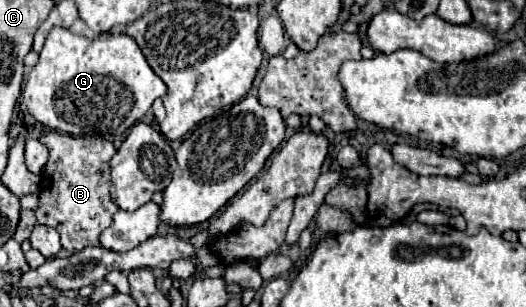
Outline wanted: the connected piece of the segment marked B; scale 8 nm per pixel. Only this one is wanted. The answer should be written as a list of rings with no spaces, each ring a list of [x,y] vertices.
[[[55,130],[43,134],[39,140],[49,148],[49,162],[41,180],[39,208],[35,212],[37,222],[55,228],[61,234],[61,246],[65,250],[79,252],[87,246],[97,246],[99,234],[119,210],[109,196],[109,160],[115,154],[115,146],[103,136],[73,138]]]

